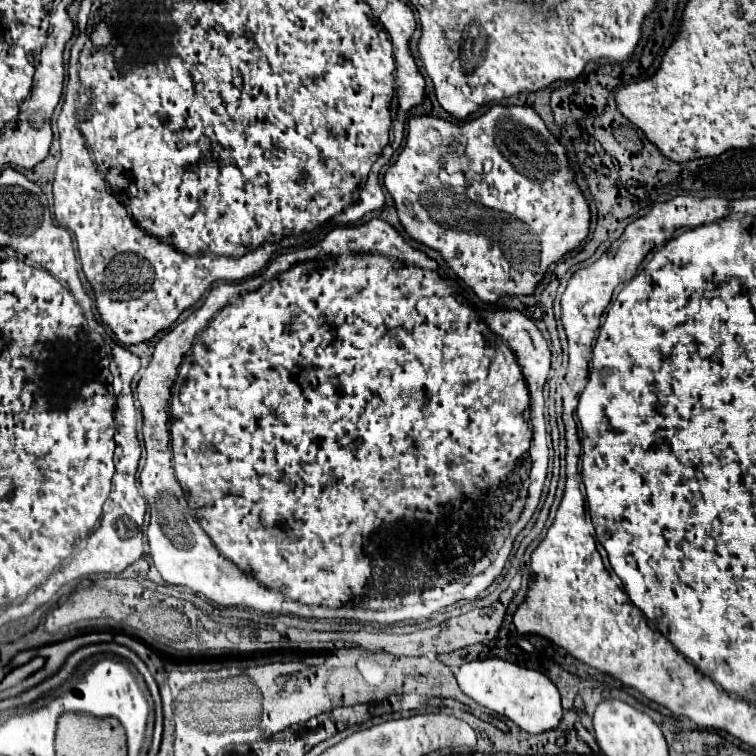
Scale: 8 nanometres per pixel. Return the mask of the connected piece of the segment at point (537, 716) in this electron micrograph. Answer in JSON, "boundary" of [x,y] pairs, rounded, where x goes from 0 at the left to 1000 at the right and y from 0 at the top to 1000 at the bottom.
{"boundary":[[[644,870],[644,873],[612,878],[604,886],[602,897],[607,902],[607,910],[615,918],[626,921],[628,929],[634,929],[636,934],[655,937],[655,942],[671,947],[673,952],[679,952],[687,963],[692,963],[700,971],[731,966],[742,952],[745,937],[742,937],[739,915],[734,905],[710,886],[689,884],[663,870]]]}

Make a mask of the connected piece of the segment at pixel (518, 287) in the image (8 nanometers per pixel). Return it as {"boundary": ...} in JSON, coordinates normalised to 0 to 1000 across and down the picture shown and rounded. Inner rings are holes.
{"boundary":[[[655,138],[639,153],[634,153],[628,159],[618,159],[612,164],[597,164],[597,161],[581,159],[581,156],[573,156],[573,153],[544,156],[536,196],[528,204],[525,214],[512,225],[512,230],[507,235],[507,243],[522,265],[528,291],[536,299],[538,310],[546,317],[552,317],[557,323],[565,323],[567,328],[583,333],[583,339],[602,357],[602,362],[618,378],[623,378],[626,386],[639,399],[660,399],[660,394],[665,389],[702,389],[708,384],[708,378],[713,376],[713,370],[718,368],[726,349],[739,344],[747,333],[761,331],[776,315],[776,307],[779,307],[782,280],[779,280],[779,272],[774,267],[774,259],[769,257],[769,251],[758,241],[758,228],[753,222],[747,196],[734,185],[734,180],[721,169],[718,159],[700,140],[663,140],[663,138]]]}

